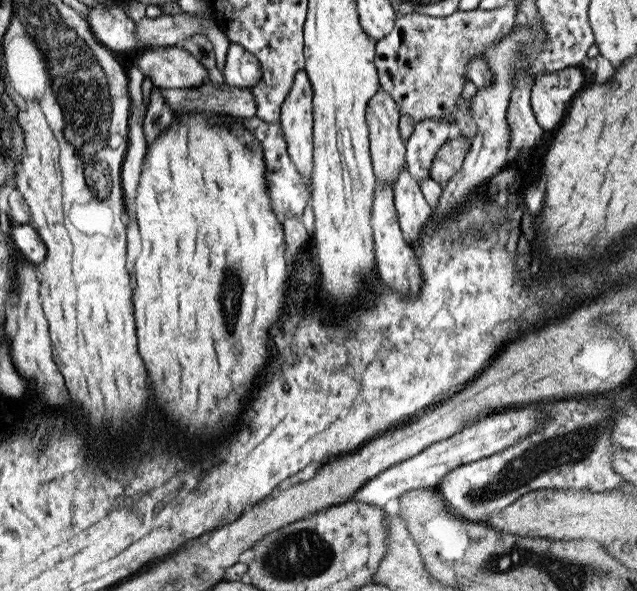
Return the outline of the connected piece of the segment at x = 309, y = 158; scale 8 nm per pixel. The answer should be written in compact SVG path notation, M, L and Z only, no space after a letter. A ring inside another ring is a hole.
M301 69L295 73L293 79L292 89L289 90L289 94L285 97L283 104L281 105L280 112L280 125L283 138L287 143L287 150L289 158L292 159L296 166L297 172L302 178L310 178L313 168L313 89L311 81L307 76L307 73Z

